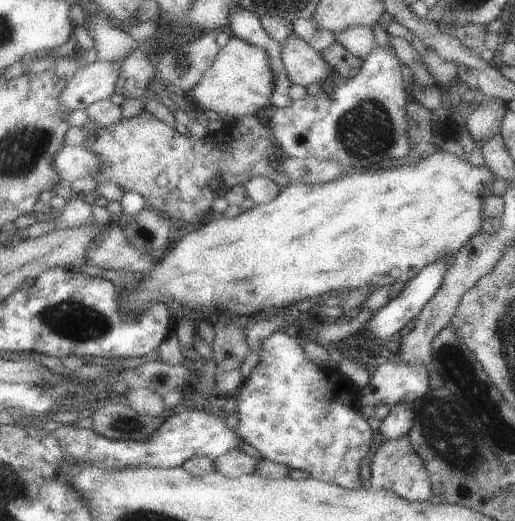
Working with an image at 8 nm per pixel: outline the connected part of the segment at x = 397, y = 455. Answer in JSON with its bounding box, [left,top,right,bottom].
[371,436,435,502]

